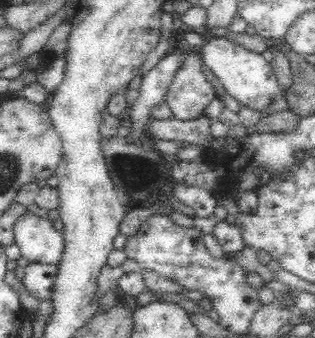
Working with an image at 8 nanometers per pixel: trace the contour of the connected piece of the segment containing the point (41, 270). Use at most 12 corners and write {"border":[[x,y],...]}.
{"border":[[29,263],[21,287],[38,302],[53,300],[59,264]]}

